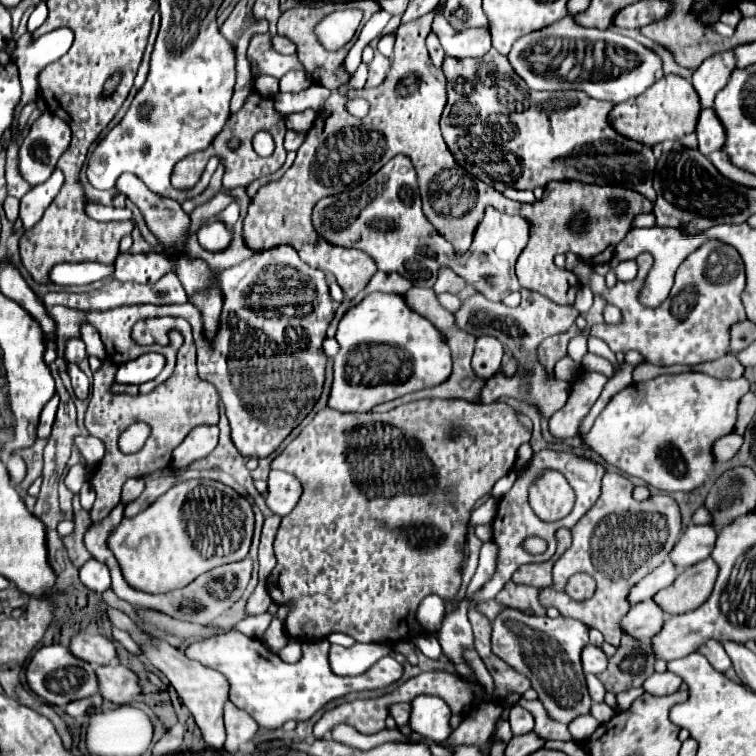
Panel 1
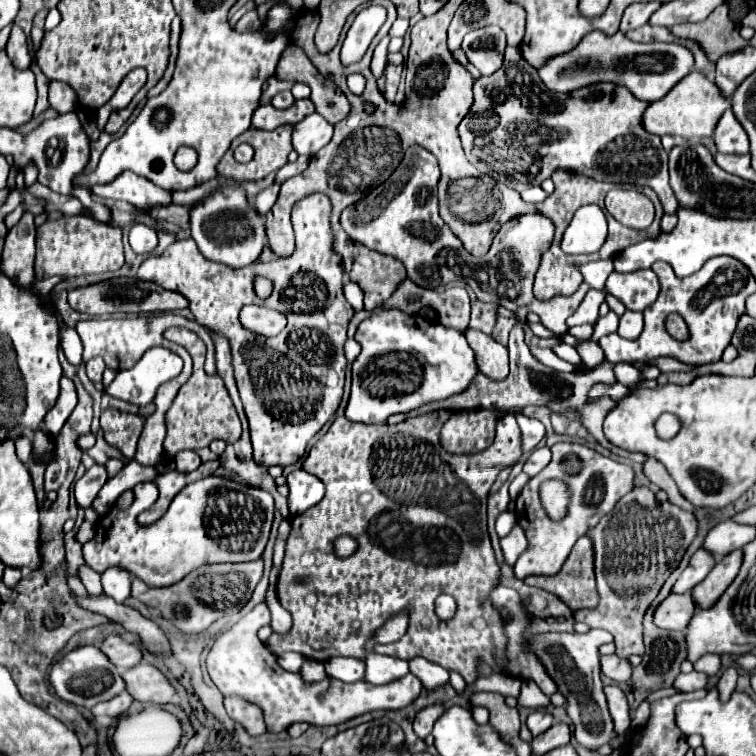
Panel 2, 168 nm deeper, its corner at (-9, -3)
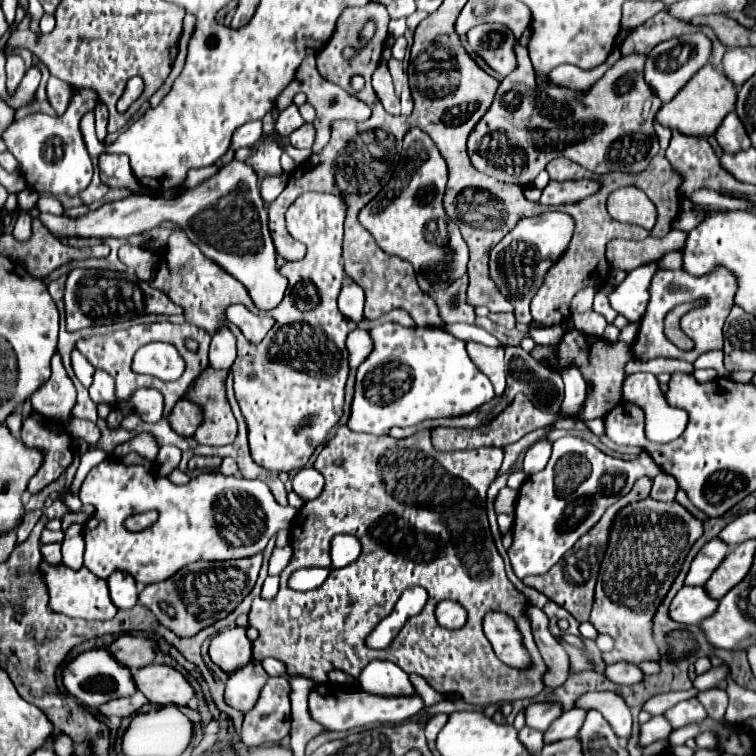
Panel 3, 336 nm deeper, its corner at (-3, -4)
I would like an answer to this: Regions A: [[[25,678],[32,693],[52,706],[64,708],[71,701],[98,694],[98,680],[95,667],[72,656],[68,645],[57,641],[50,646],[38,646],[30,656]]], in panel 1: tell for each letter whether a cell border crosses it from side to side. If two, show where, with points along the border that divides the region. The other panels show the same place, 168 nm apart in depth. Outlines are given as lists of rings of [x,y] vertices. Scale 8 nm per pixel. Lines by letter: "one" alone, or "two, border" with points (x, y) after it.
A: one

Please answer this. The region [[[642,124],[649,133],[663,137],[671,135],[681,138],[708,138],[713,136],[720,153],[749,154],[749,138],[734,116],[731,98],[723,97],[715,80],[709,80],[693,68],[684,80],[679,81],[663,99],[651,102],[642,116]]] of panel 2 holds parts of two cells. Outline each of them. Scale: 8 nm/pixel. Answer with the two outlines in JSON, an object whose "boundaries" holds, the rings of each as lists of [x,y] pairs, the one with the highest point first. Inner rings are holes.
{"boundaries":[[[[693,68],[684,80],[679,81],[663,99],[651,102],[642,116],[642,124],[649,133],[663,137],[708,138],[713,136],[721,115],[731,108],[731,98],[723,97],[715,80],[709,80]]],[[[727,109],[718,120],[713,133],[715,145],[720,153],[749,154],[749,138],[744,128],[734,116],[732,109]]]]}

